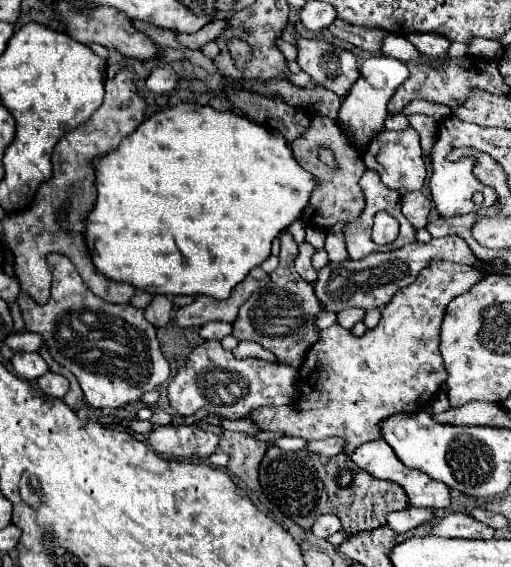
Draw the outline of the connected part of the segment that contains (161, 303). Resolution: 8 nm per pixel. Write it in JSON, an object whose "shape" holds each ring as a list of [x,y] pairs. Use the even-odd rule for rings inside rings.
{"shape":[[[155,295],[153,303],[145,309],[145,317],[151,325],[155,327],[165,327],[171,319],[171,309],[173,309],[173,303],[163,297],[163,295]]]}

